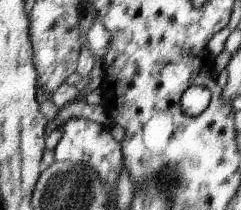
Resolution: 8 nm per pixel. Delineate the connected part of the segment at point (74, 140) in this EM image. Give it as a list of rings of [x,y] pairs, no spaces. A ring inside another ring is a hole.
[[[74,118],[65,122],[62,129],[60,141],[53,149],[55,161],[80,162],[91,165],[97,176],[105,183],[107,190],[113,194],[116,189],[116,178],[122,169],[122,143],[114,139],[110,134],[110,129],[106,129],[106,127],[92,120]]]

